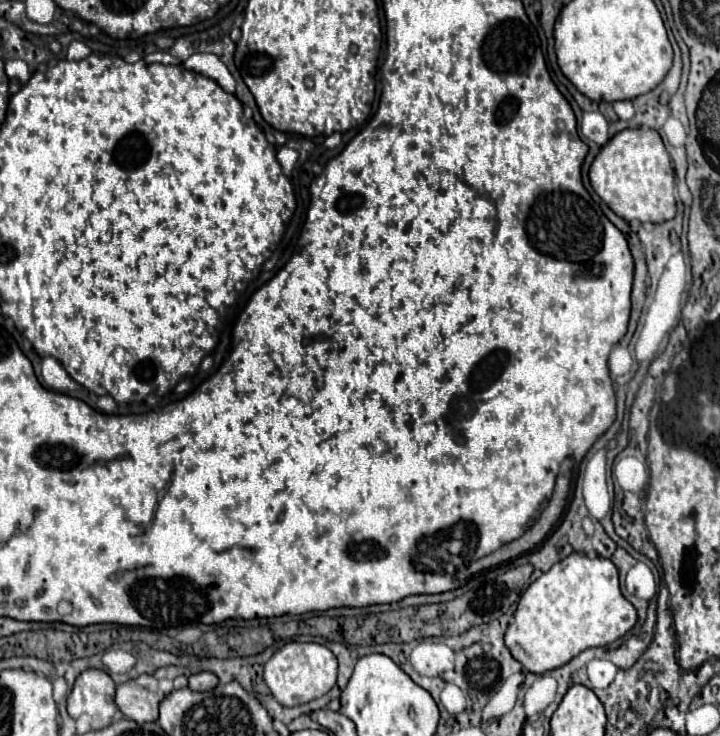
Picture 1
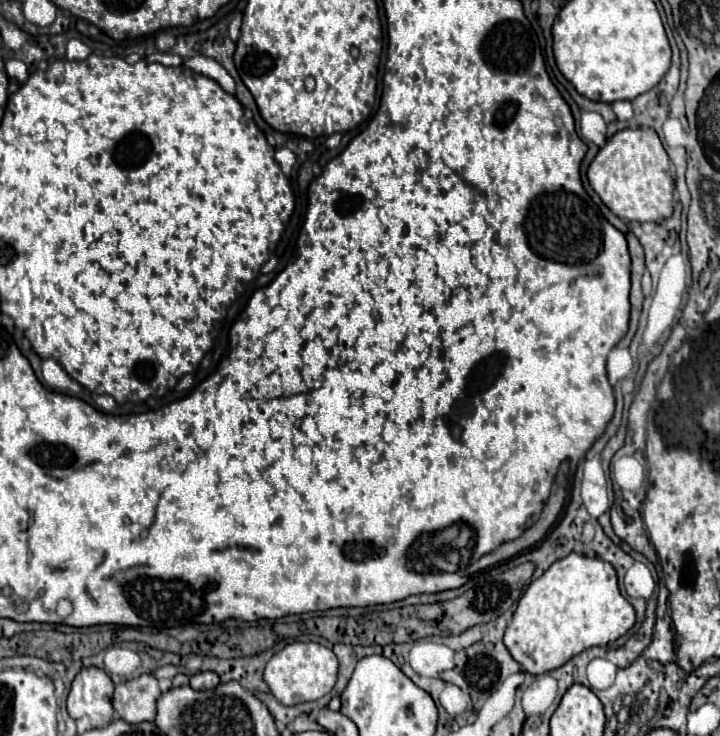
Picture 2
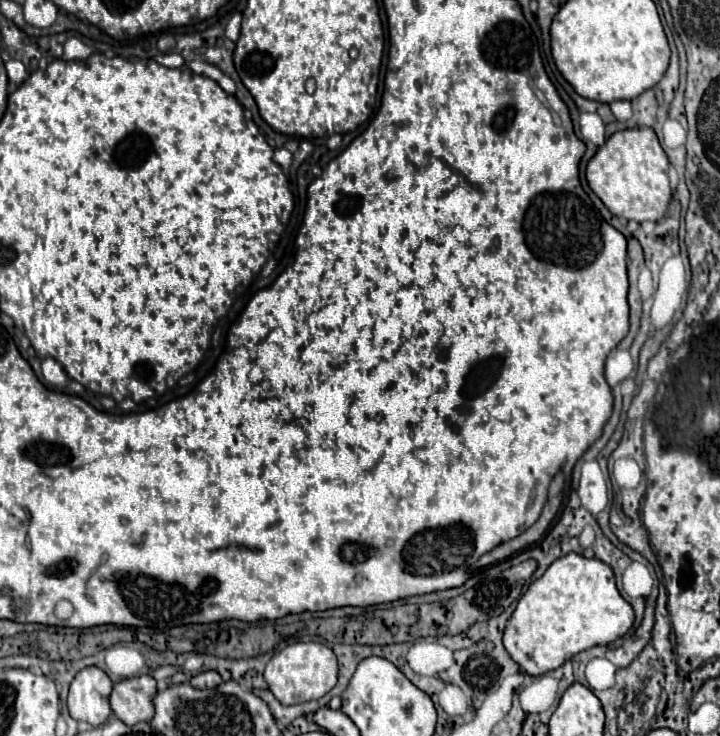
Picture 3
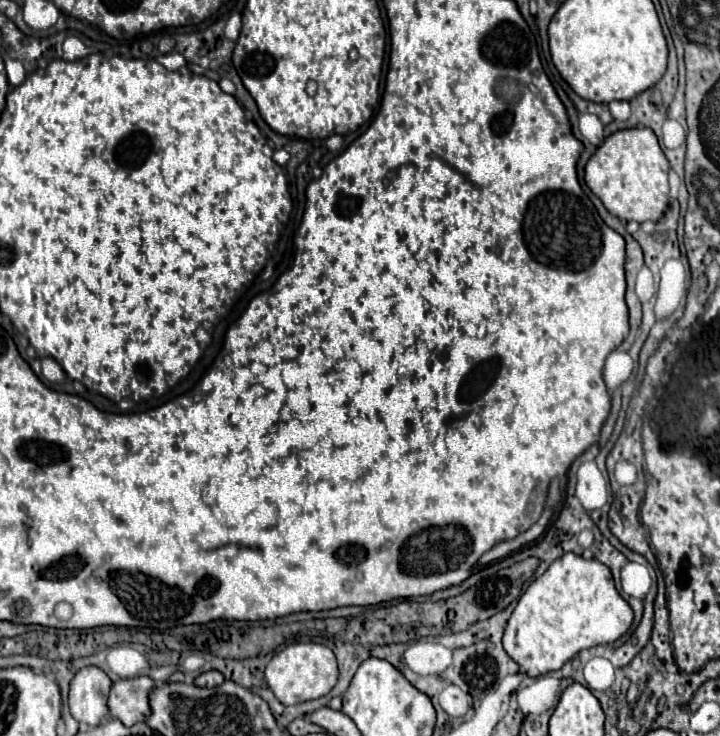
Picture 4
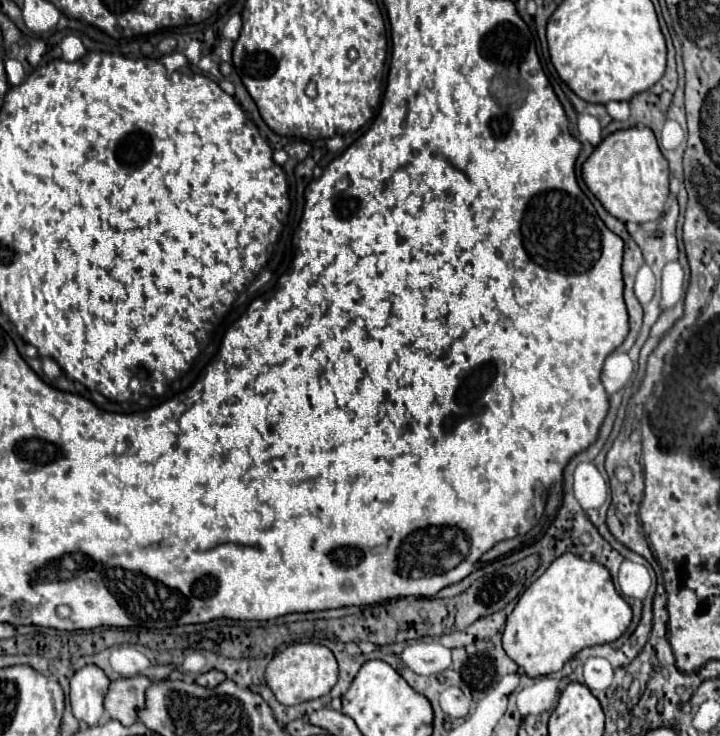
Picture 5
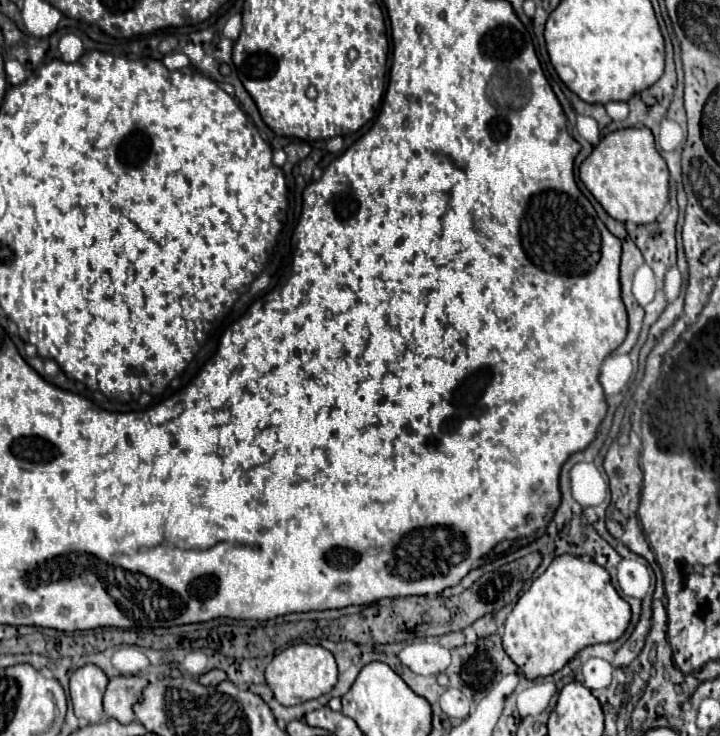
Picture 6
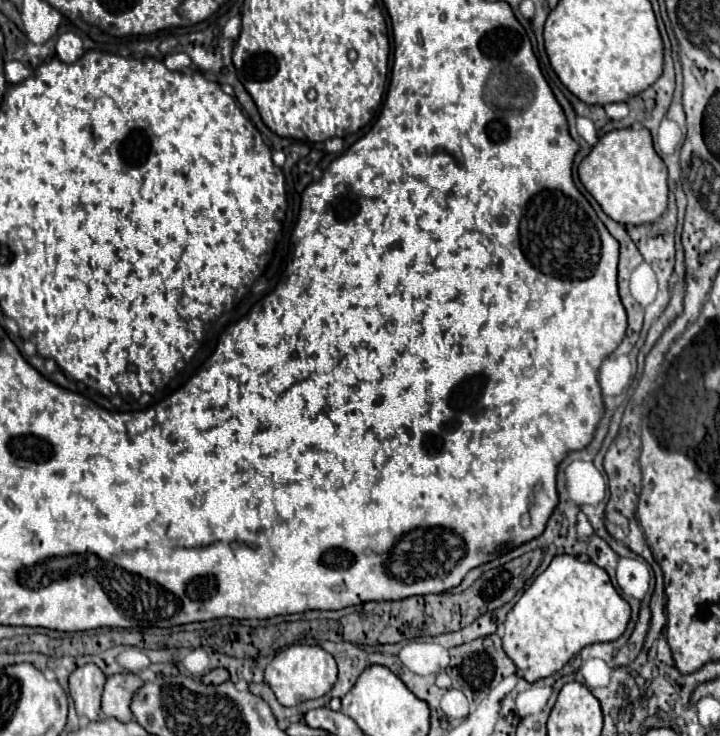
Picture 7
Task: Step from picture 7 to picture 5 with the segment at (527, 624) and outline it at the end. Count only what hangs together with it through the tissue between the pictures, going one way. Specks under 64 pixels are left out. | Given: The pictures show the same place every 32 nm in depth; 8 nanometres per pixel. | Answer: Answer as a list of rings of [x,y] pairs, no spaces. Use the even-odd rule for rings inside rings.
[[[566,552],[520,596],[514,612],[506,620],[502,644],[506,654],[530,678],[536,678],[562,670],[584,648],[618,640],[630,622],[632,608],[616,592],[608,568],[596,560],[582,560]]]

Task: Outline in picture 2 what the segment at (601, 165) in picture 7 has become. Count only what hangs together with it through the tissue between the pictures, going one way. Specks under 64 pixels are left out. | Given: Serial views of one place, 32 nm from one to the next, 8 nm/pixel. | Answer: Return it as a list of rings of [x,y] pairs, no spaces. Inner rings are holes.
[[[626,128],[616,132],[596,154],[596,158],[592,160],[590,168],[588,168],[588,180],[590,186],[594,188],[594,192],[602,198],[602,202],[622,220],[626,222],[660,222],[664,218],[670,218],[674,208],[674,184],[672,184],[672,176],[670,176],[670,160],[668,154],[658,138],[658,134],[652,128]]]

